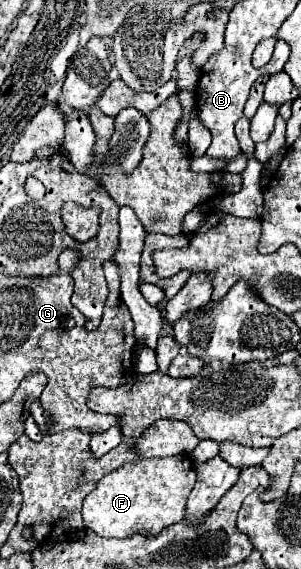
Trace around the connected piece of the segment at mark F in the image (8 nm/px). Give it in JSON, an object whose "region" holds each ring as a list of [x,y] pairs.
{"region":[[[189,456],[147,458],[137,464],[123,464],[87,494],[83,502],[83,522],[105,538],[129,538],[133,534],[157,534],[185,516],[187,496],[197,480],[197,472]]]}

